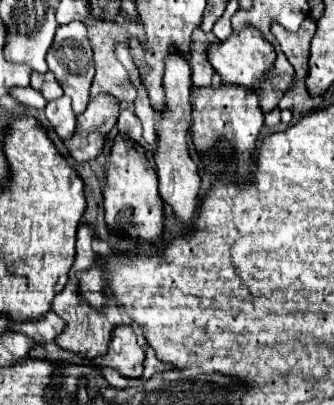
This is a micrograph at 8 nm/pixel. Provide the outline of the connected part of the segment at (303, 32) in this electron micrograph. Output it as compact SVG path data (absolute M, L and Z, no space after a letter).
M306 18L302 26L296 32L286 30L278 22L272 24L272 34L276 36L284 56L296 70L296 78L304 78L308 74L308 58L310 58L310 40L316 32L316 22L312 18Z

